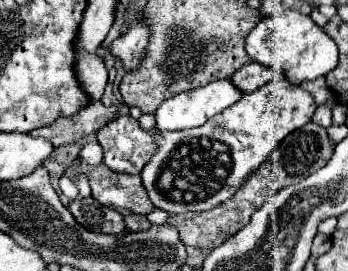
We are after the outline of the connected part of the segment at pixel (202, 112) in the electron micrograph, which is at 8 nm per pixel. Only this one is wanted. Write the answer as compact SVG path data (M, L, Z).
M230 79L224 81L212 81L200 89L192 89L186 93L180 93L176 97L166 99L158 109L156 109L156 127L162 131L174 131L174 129L188 129L188 127L198 127L204 125L210 117L222 113L226 107L234 105L236 101L240 101L244 93L232 85Z

